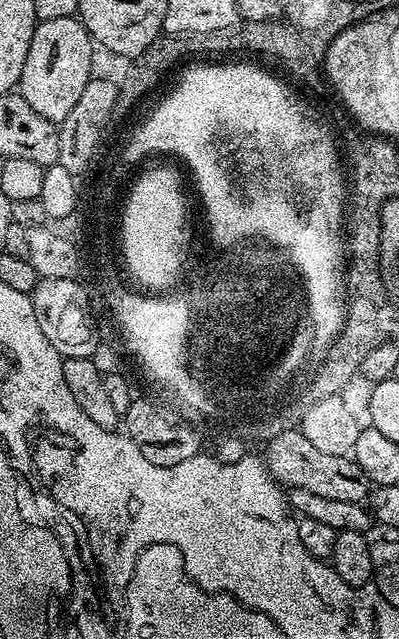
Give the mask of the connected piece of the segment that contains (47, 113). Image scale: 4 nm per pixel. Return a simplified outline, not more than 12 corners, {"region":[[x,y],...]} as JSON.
{"region":[[80,18],[38,22],[20,95],[60,125],[90,81]]}

